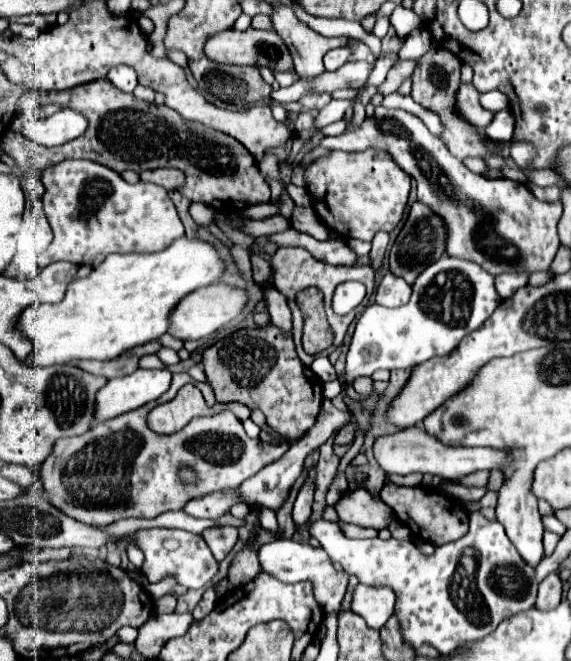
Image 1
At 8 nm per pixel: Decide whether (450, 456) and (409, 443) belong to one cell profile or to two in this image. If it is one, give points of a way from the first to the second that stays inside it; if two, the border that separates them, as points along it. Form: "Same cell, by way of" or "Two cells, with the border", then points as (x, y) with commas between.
Same cell, by way of (429, 453)

